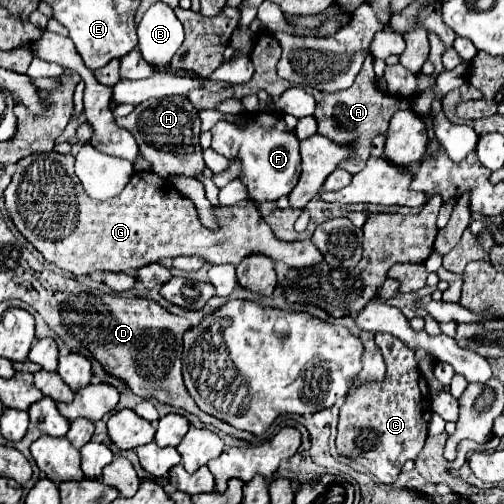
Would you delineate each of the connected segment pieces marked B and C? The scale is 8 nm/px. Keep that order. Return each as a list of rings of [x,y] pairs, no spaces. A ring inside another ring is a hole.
[[[156,2],[146,10],[144,18],[138,24],[138,44],[142,56],[154,66],[170,66],[172,56],[184,42],[184,28],[176,18],[174,10]]]
[[[376,334],[376,344],[384,354],[386,380],[358,386],[354,394],[346,396],[340,408],[336,448],[340,454],[354,458],[382,484],[394,484],[406,460],[414,460],[424,448],[428,436],[430,388],[422,378],[414,352],[390,334]]]

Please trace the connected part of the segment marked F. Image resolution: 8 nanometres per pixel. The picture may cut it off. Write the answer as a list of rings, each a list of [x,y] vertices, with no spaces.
[[[258,112],[258,114],[238,114],[236,122],[228,122],[226,118],[218,120],[212,126],[212,148],[226,156],[226,158],[240,158],[242,160],[242,176],[240,180],[246,184],[248,194],[256,202],[264,200],[278,200],[284,194],[290,194],[300,176],[300,140],[296,138],[294,130],[290,130],[280,112]]]

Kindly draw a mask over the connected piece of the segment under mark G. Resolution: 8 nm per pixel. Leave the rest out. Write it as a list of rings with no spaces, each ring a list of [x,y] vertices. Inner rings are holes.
[[[58,152],[30,154],[30,156],[22,158],[16,166],[18,166],[18,168],[16,168],[16,174],[12,176],[10,186],[4,190],[4,200],[6,200],[8,214],[12,216],[16,228],[26,236],[26,240],[28,240],[50,264],[54,264],[54,266],[58,266],[58,268],[62,268],[62,270],[66,270],[66,272],[72,272],[72,274],[76,274],[76,276],[78,276],[78,274],[96,274],[96,272],[100,272],[100,270],[104,270],[104,272],[128,272],[128,274],[130,274],[130,272],[136,272],[136,270],[140,270],[142,266],[148,266],[148,264],[152,264],[152,262],[158,262],[158,260],[164,260],[164,258],[176,258],[176,256],[198,256],[198,258],[204,258],[204,260],[210,262],[210,264],[234,264],[234,266],[236,266],[246,254],[262,252],[262,254],[266,254],[266,256],[270,256],[270,258],[274,258],[274,260],[286,262],[286,264],[292,266],[292,268],[306,268],[306,266],[320,264],[320,262],[324,260],[322,254],[318,252],[318,248],[316,248],[310,240],[300,240],[300,242],[282,242],[282,240],[278,240],[278,238],[272,234],[270,226],[268,226],[268,224],[262,220],[262,216],[258,214],[258,208],[256,208],[256,206],[242,206],[242,204],[238,204],[238,206],[216,206],[216,208],[212,208],[212,210],[214,210],[214,216],[216,216],[216,220],[218,220],[218,230],[208,230],[206,226],[202,226],[200,216],[198,216],[198,208],[194,206],[194,202],[192,202],[190,198],[182,196],[182,194],[174,188],[174,184],[172,184],[170,180],[158,178],[158,174],[154,174],[154,172],[150,172],[150,170],[146,170],[146,172],[144,172],[144,170],[142,170],[142,172],[136,172],[134,178],[130,178],[128,186],[122,190],[122,194],[120,194],[118,198],[114,198],[114,200],[110,200],[110,202],[96,202],[96,200],[90,200],[90,196],[84,192],[84,188],[82,188],[82,184],[80,184],[80,180],[78,180],[78,176],[74,174],[74,156],[72,156],[72,154],[58,154]]]

